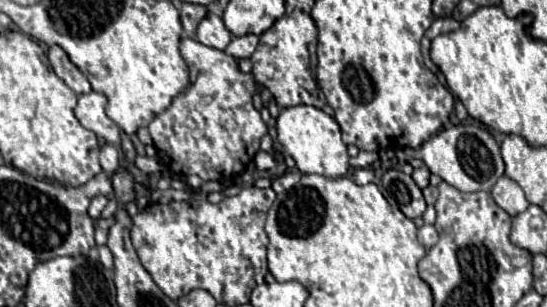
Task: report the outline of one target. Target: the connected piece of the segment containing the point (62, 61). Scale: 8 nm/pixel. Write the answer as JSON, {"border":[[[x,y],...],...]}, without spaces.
{"border":[[[50,47],[48,49],[48,59],[50,65],[54,69],[54,73],[76,93],[90,93],[92,85],[88,83],[88,79],[78,71],[78,67],[68,59],[68,55],[64,53],[62,47]]]}

